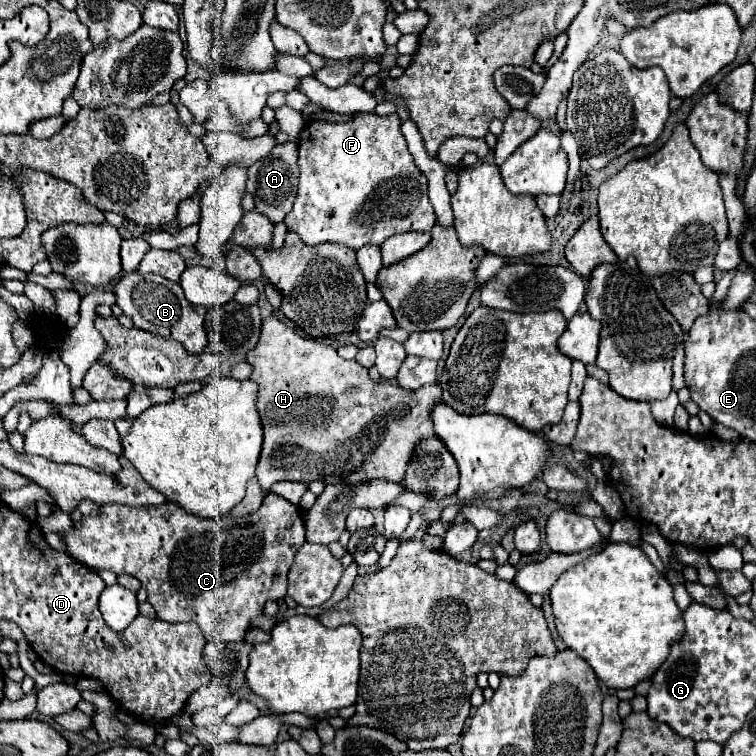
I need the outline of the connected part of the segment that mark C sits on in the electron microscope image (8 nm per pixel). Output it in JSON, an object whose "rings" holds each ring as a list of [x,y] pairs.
{"rings":[[[269,493],[265,495],[263,505],[245,517],[225,517],[225,519],[201,519],[195,515],[189,515],[187,511],[183,511],[177,503],[161,503],[155,507],[143,505],[143,507],[131,507],[131,505],[119,505],[119,503],[103,503],[99,505],[99,515],[83,515],[79,523],[73,523],[73,527],[69,531],[61,533],[61,541],[65,545],[65,553],[71,555],[77,563],[87,565],[89,569],[101,571],[101,569],[109,569],[115,575],[131,575],[135,579],[141,581],[141,587],[147,591],[147,601],[153,605],[153,609],[157,611],[157,617],[169,623],[187,623],[193,621],[199,625],[199,629],[203,631],[207,641],[217,641],[217,643],[241,643],[249,631],[251,621],[263,613],[263,605],[265,601],[279,601],[287,595],[287,573],[293,565],[295,553],[299,551],[299,547],[305,543],[305,525],[301,519],[301,511],[297,505],[289,503],[287,499],[283,499],[281,495]]]}

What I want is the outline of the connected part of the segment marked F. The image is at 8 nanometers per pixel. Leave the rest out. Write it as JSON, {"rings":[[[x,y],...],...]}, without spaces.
{"rings":[[[359,113],[355,115],[351,121],[347,123],[327,123],[327,121],[309,121],[301,133],[301,141],[299,141],[299,191],[297,191],[297,199],[293,203],[291,213],[285,215],[285,225],[287,229],[295,231],[301,241],[305,245],[319,245],[319,243],[341,243],[347,245],[351,249],[361,249],[363,245],[371,243],[371,245],[381,245],[385,239],[389,239],[391,235],[397,233],[405,233],[405,231],[425,231],[431,233],[433,229],[433,207],[429,207],[429,199],[427,199],[427,191],[425,191],[425,175],[421,175],[419,167],[413,163],[413,157],[409,155],[405,137],[401,133],[401,119],[397,117],[397,113],[393,115],[385,115],[379,117],[375,113]]]}

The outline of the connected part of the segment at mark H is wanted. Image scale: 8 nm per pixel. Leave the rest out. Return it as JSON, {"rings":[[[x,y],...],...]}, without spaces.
{"rings":[[[269,317],[263,327],[261,327],[261,337],[259,343],[253,351],[247,353],[247,363],[253,367],[251,373],[251,381],[257,383],[259,391],[257,391],[257,411],[261,415],[261,425],[263,425],[263,449],[261,449],[261,457],[257,463],[257,479],[263,487],[265,493],[269,493],[271,485],[275,481],[299,481],[309,485],[311,481],[323,481],[325,485],[337,485],[337,483],[367,483],[373,479],[387,479],[393,483],[399,483],[407,471],[407,463],[409,463],[409,455],[413,451],[413,447],[427,437],[435,437],[433,435],[433,423],[429,423],[429,411],[431,405],[437,403],[437,399],[441,399],[441,385],[439,383],[431,383],[419,389],[403,389],[399,385],[391,385],[389,381],[373,381],[367,375],[367,369],[361,367],[357,361],[345,361],[337,355],[337,351],[331,345],[325,345],[321,339],[311,339],[311,337],[299,337],[295,335],[295,331],[291,327],[287,327],[285,323],[281,323],[275,317]]]}

